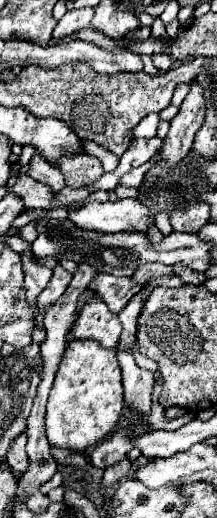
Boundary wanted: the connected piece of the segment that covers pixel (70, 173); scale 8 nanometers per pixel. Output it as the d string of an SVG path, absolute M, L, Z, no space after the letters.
M81 154L81 156L73 156L69 160L61 160L59 170L65 174L67 186L71 186L71 188L91 186L105 172L101 162L95 156L89 156L89 154Z

